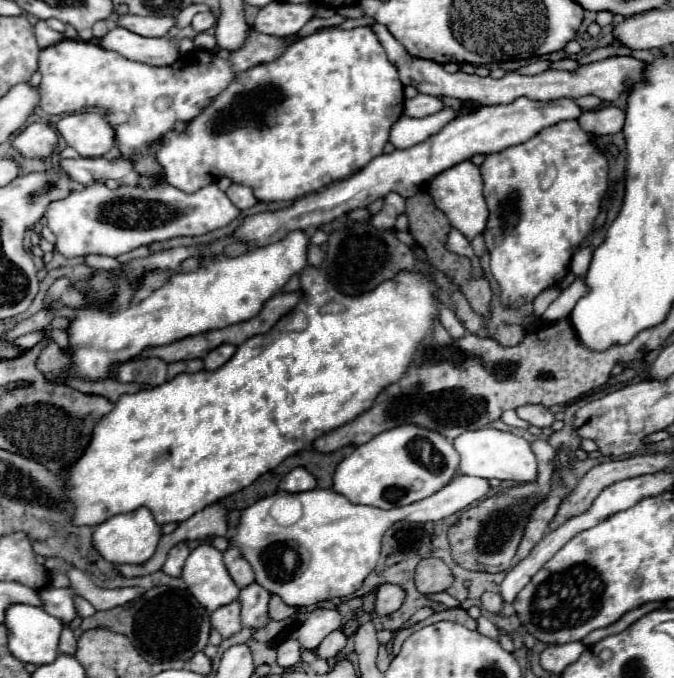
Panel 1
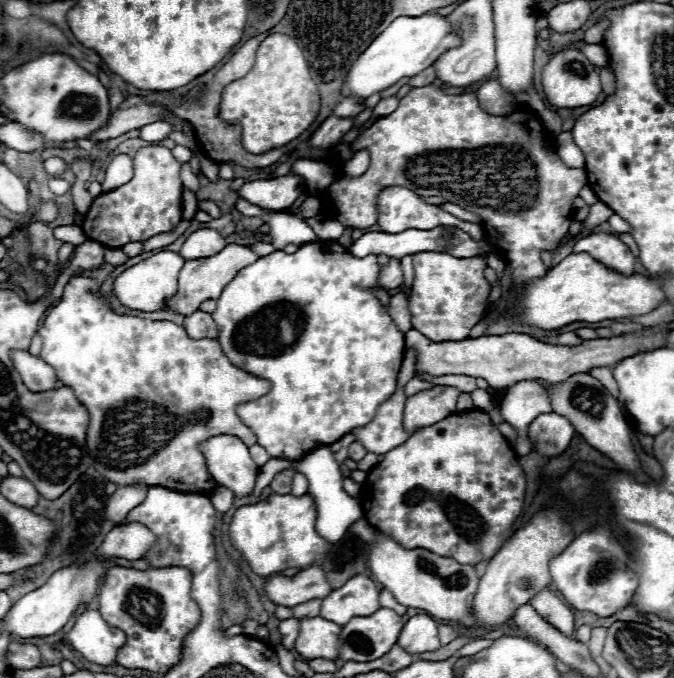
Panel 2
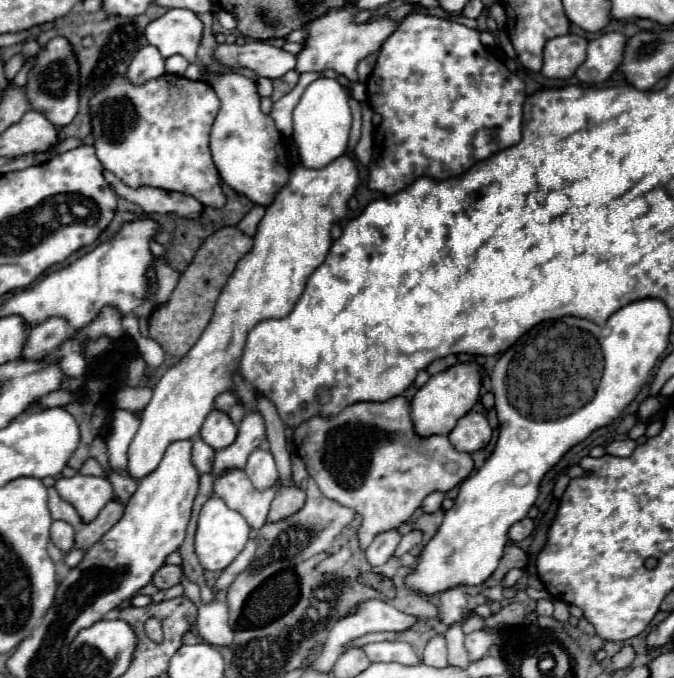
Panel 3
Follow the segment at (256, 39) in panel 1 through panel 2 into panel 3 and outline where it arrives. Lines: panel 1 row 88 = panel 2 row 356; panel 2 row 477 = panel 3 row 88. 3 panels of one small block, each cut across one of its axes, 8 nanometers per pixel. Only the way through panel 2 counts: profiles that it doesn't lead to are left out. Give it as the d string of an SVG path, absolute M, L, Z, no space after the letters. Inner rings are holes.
M164 74L144 84L114 76L90 98L92 136L98 160L132 188L154 186L194 196L210 208L222 208L226 196L210 156L208 136L218 114L212 88L198 80ZM214 98L214 102L212 102ZM210 102L214 104L210 108Z

